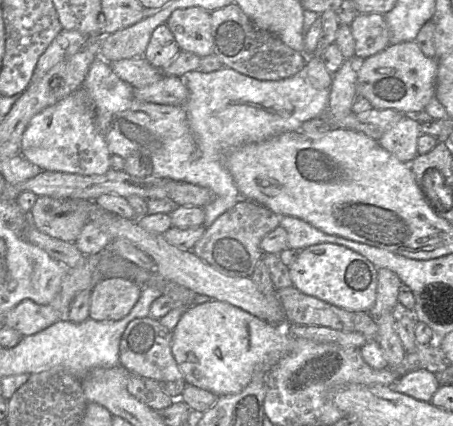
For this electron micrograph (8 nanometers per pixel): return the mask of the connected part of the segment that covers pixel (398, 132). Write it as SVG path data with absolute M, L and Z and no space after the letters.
M406 114L378 142L398 160L410 165L418 155L417 141L420 135L420 123L413 115Z

